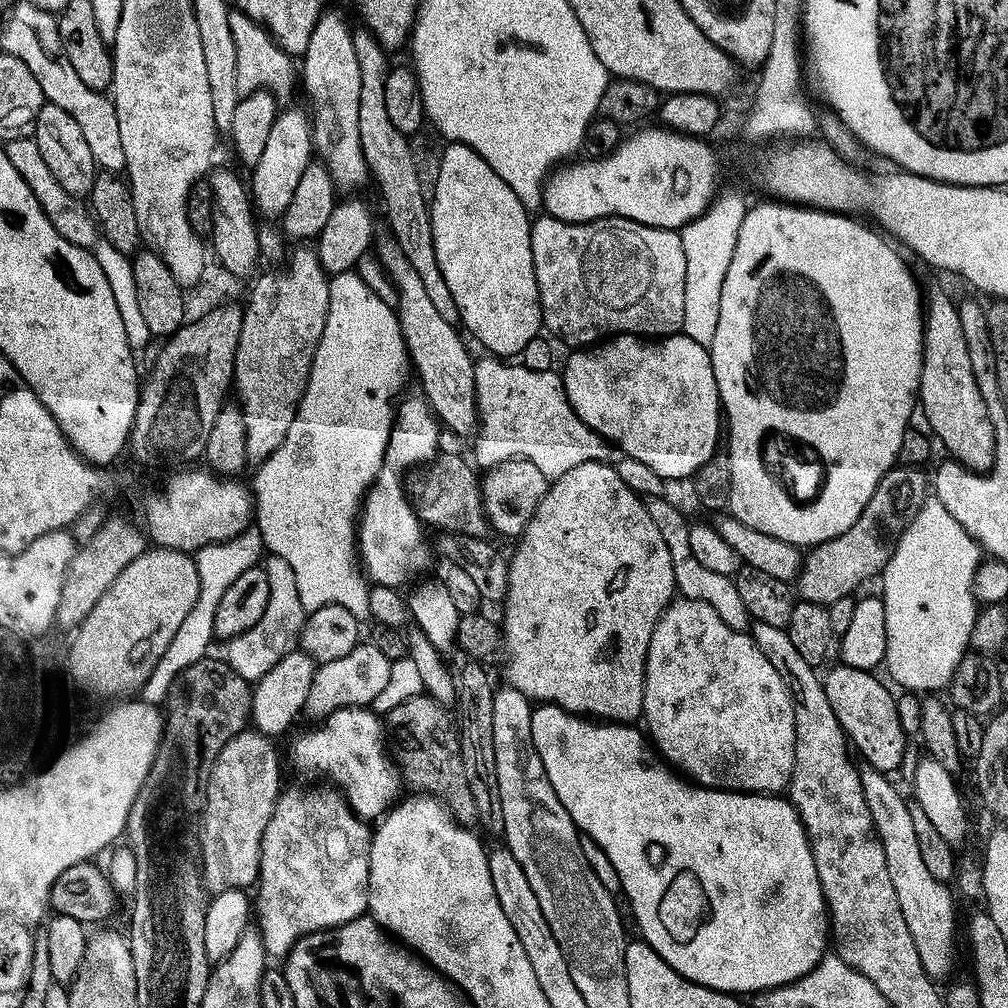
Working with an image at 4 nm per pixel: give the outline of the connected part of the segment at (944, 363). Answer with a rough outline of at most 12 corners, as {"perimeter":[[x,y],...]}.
{"perimeter":[[927,289],[918,393],[927,431],[972,472],[994,426],[957,301]]}

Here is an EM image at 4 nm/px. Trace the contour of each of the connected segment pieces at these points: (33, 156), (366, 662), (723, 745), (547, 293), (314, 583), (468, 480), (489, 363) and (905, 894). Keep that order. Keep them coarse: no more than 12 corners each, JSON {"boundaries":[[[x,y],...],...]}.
{"boundaries":[[[35,139],[3,147],[66,242],[95,249],[102,236],[81,197],[62,190]],[[359,642],[317,667],[304,712],[323,718],[375,705],[392,671]],[[706,602],[656,623],[642,720],[701,788],[780,794],[790,694]],[[532,220],[542,324],[568,346],[684,327],[679,231]],[[356,270],[250,480],[305,613],[370,616],[354,563],[406,349]],[[448,452],[408,473],[421,524],[489,535],[477,469]],[[477,359],[477,465],[517,458],[551,482],[613,445],[559,371]],[[860,768],[899,909],[921,966],[940,982],[956,958],[953,891],[933,878],[909,801]]]}

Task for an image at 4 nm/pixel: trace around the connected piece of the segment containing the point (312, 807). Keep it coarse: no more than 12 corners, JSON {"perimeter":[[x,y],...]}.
{"perimeter":[[281,791],[254,920],[267,959],[368,912],[372,832]]}

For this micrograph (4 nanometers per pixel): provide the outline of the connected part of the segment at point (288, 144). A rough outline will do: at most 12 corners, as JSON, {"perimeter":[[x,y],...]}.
{"perimeter":[[281,111],[251,169],[259,215],[283,217],[313,156],[312,121]]}

